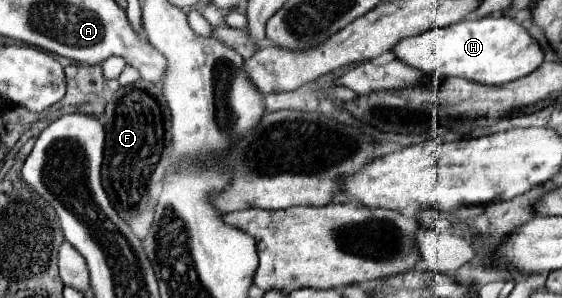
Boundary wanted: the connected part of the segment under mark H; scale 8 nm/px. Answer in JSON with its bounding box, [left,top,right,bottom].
[394,16,544,84]

